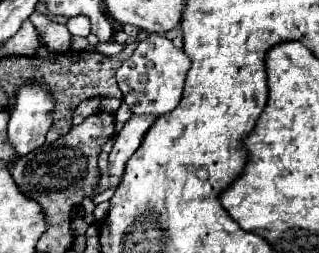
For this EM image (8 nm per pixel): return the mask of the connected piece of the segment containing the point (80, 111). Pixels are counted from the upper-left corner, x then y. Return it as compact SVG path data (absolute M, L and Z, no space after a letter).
M93 98L93 100L85 100L85 102L81 102L81 104L77 106L77 112L73 112L73 120L71 120L73 126L75 126L75 124L81 124L87 116L95 114L97 108L99 108L99 98Z

